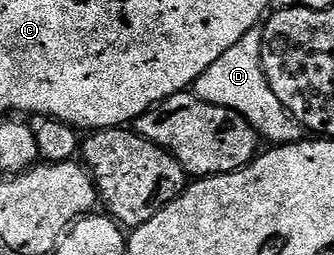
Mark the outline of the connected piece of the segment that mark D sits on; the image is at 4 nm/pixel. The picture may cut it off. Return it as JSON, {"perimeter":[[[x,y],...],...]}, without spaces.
{"perimeter":[[[255,31],[247,32],[233,48],[222,54],[222,58],[218,58],[218,62],[214,62],[214,66],[210,66],[208,72],[198,77],[194,91],[202,102],[226,106],[242,114],[242,118],[249,120],[269,145],[297,144],[305,139],[306,130],[298,118],[294,118],[294,114],[290,114],[290,110],[278,102],[278,94],[270,90],[270,82],[262,70],[262,46]]]}

